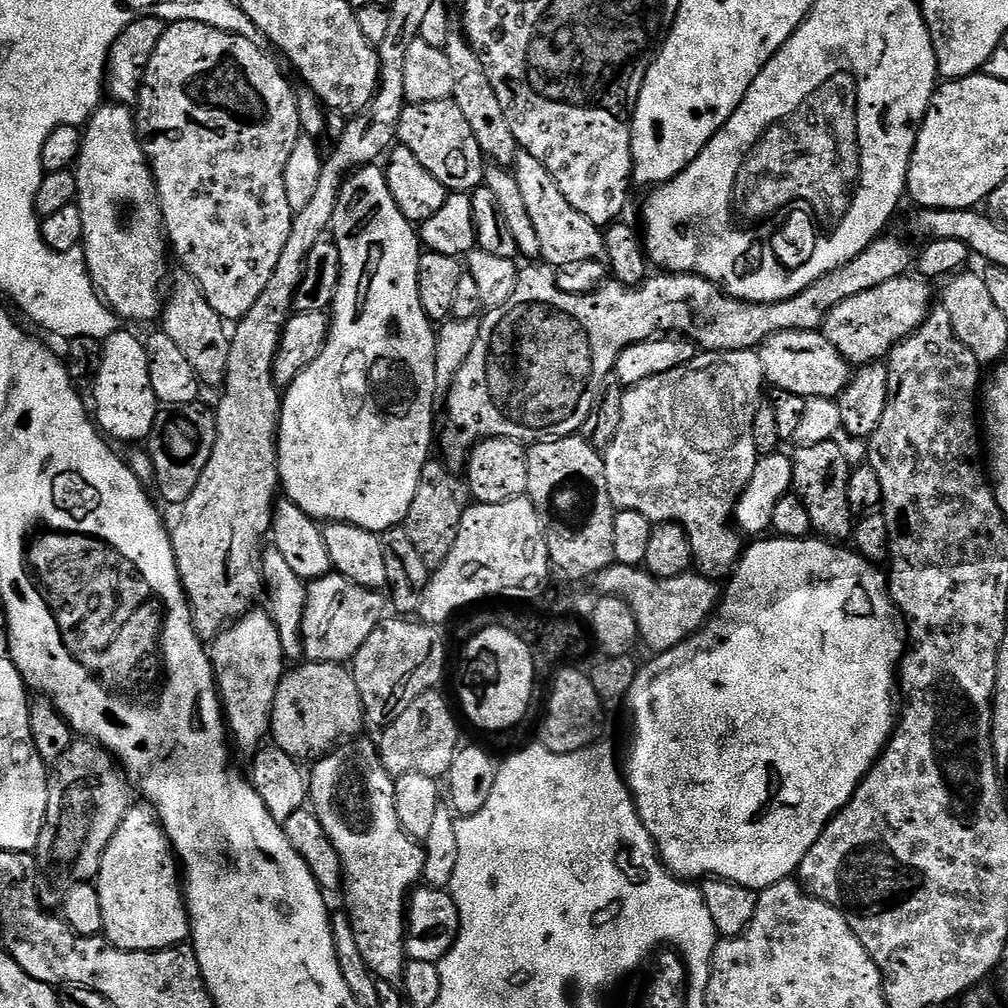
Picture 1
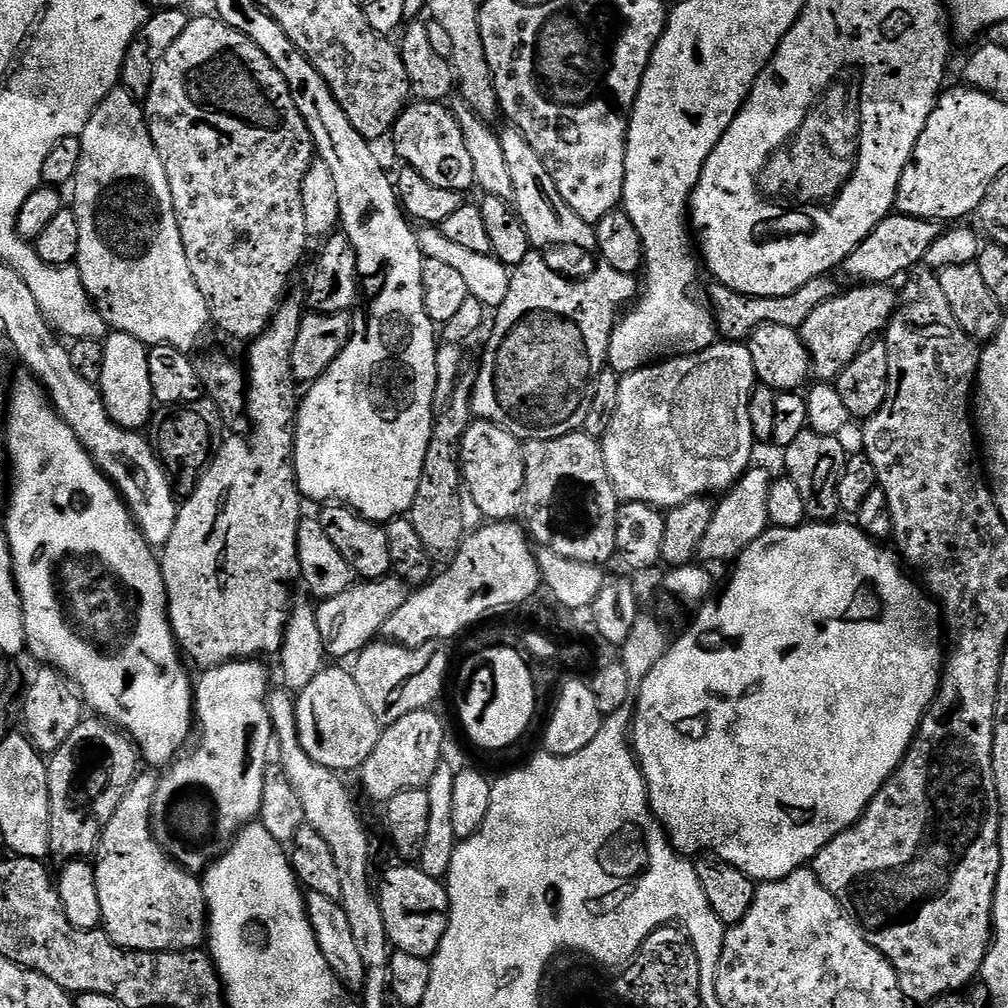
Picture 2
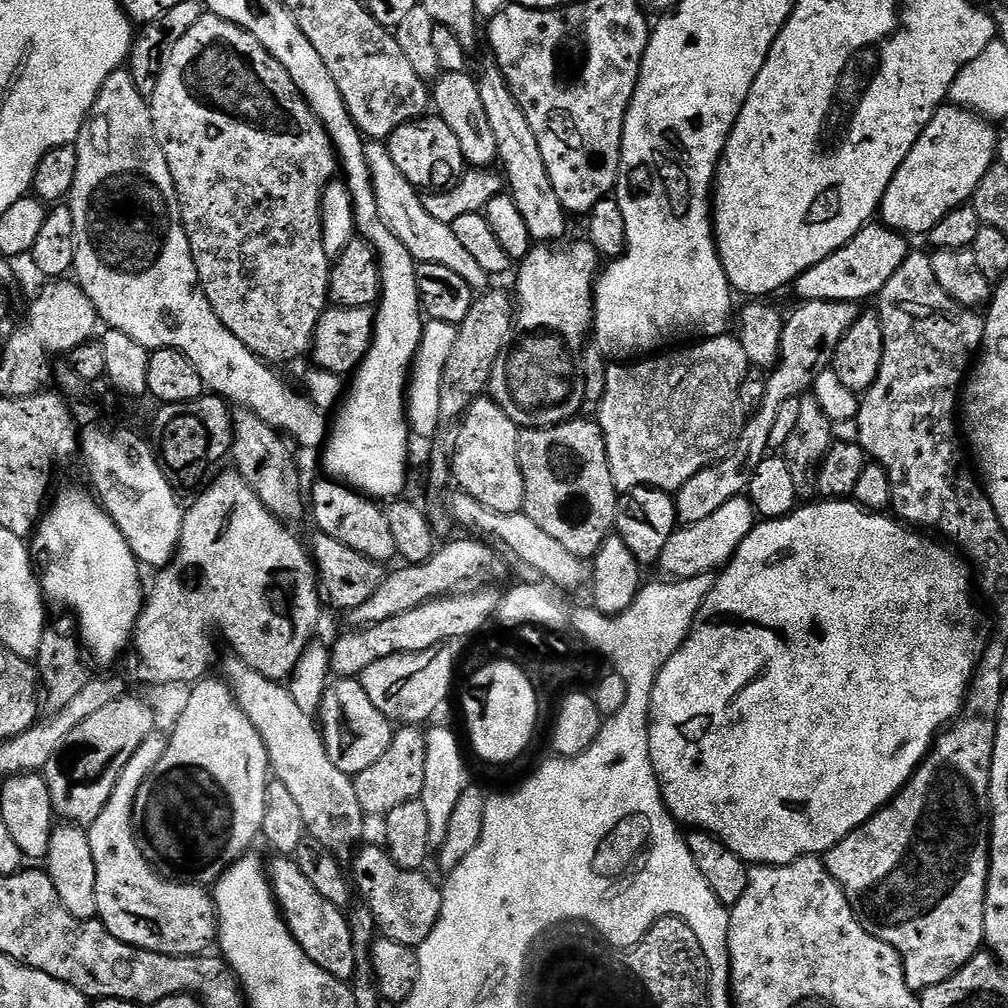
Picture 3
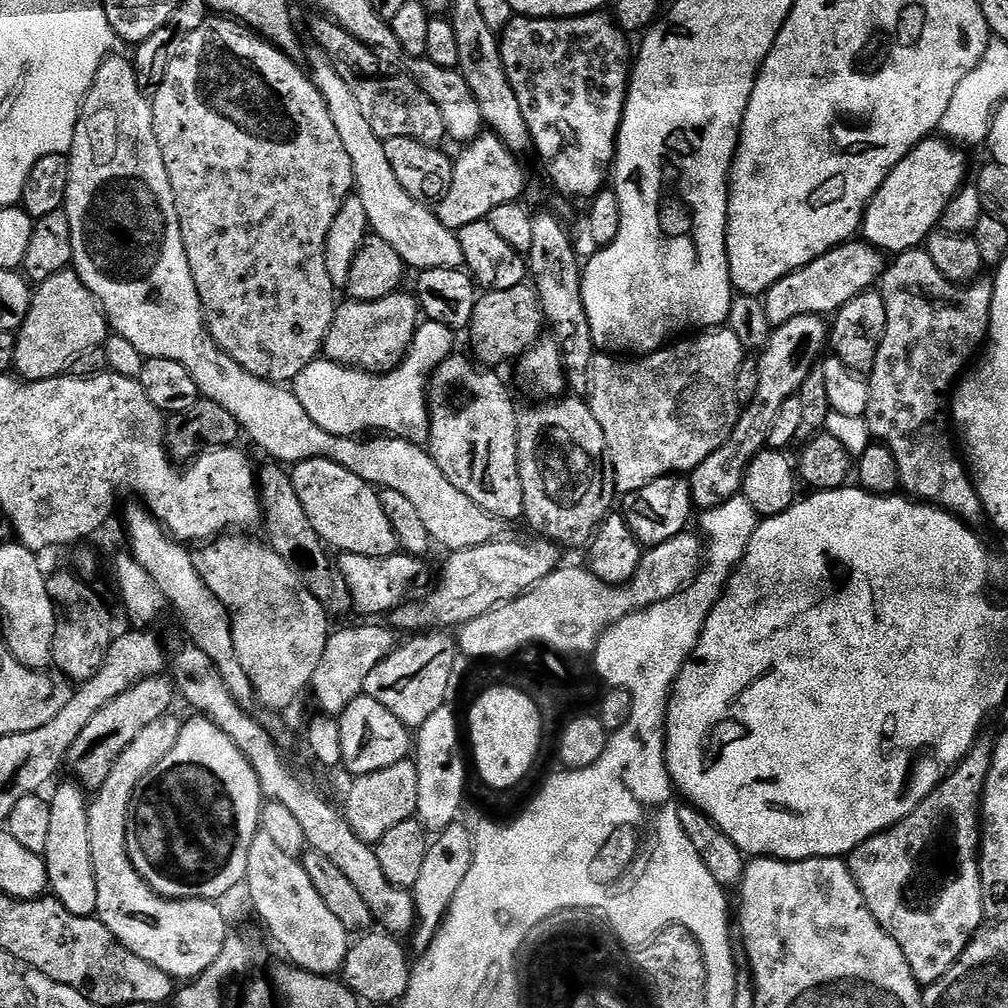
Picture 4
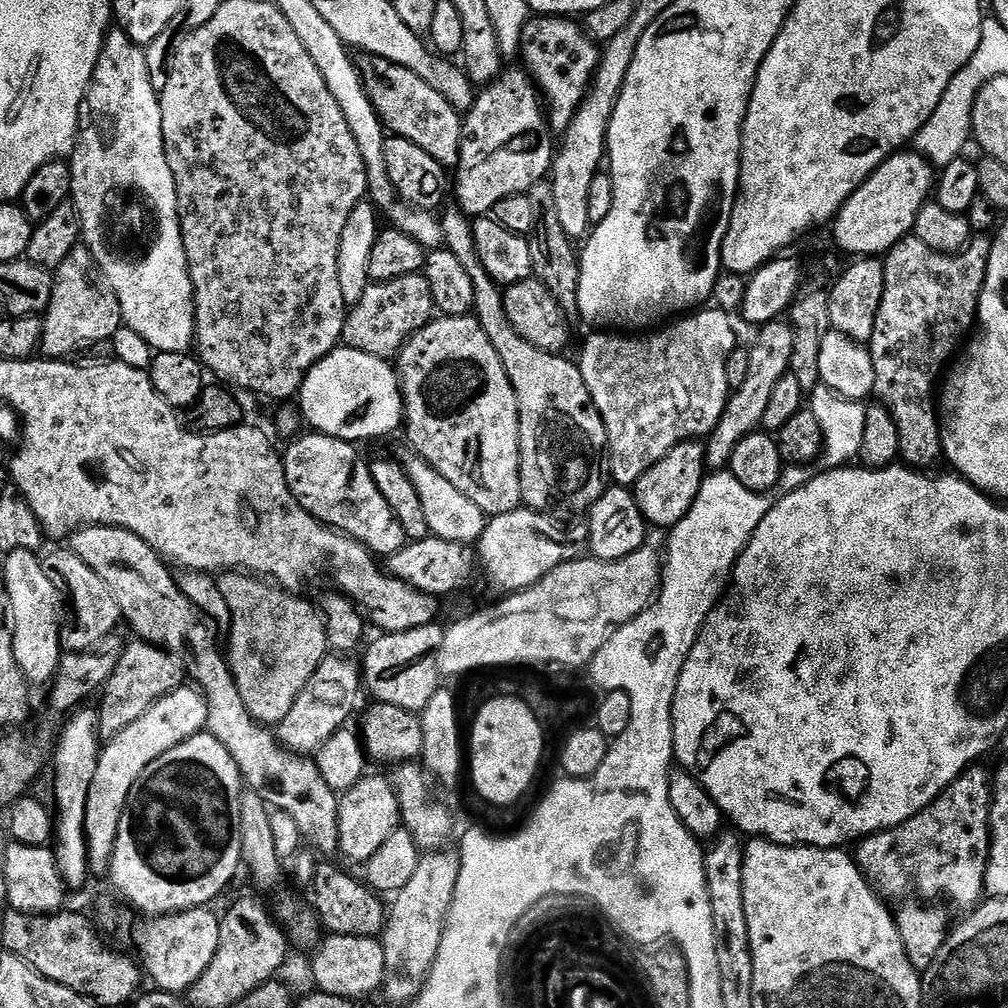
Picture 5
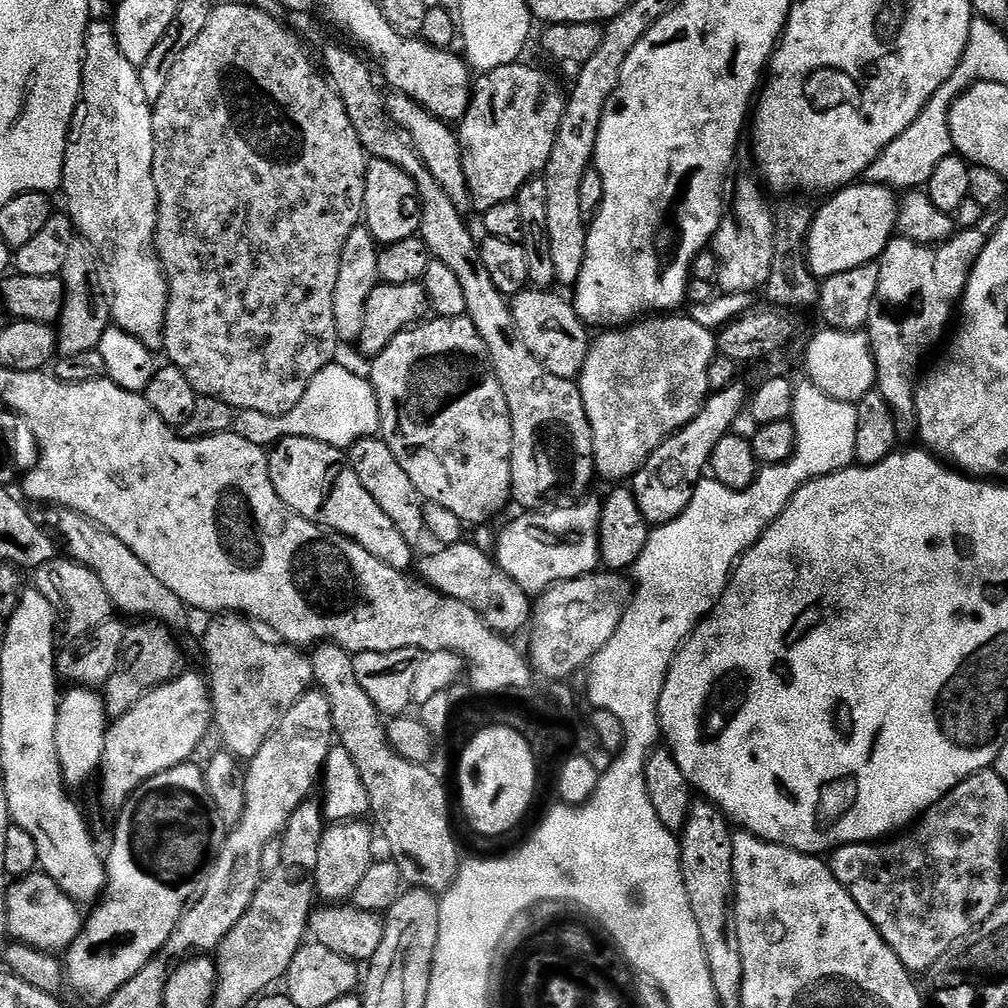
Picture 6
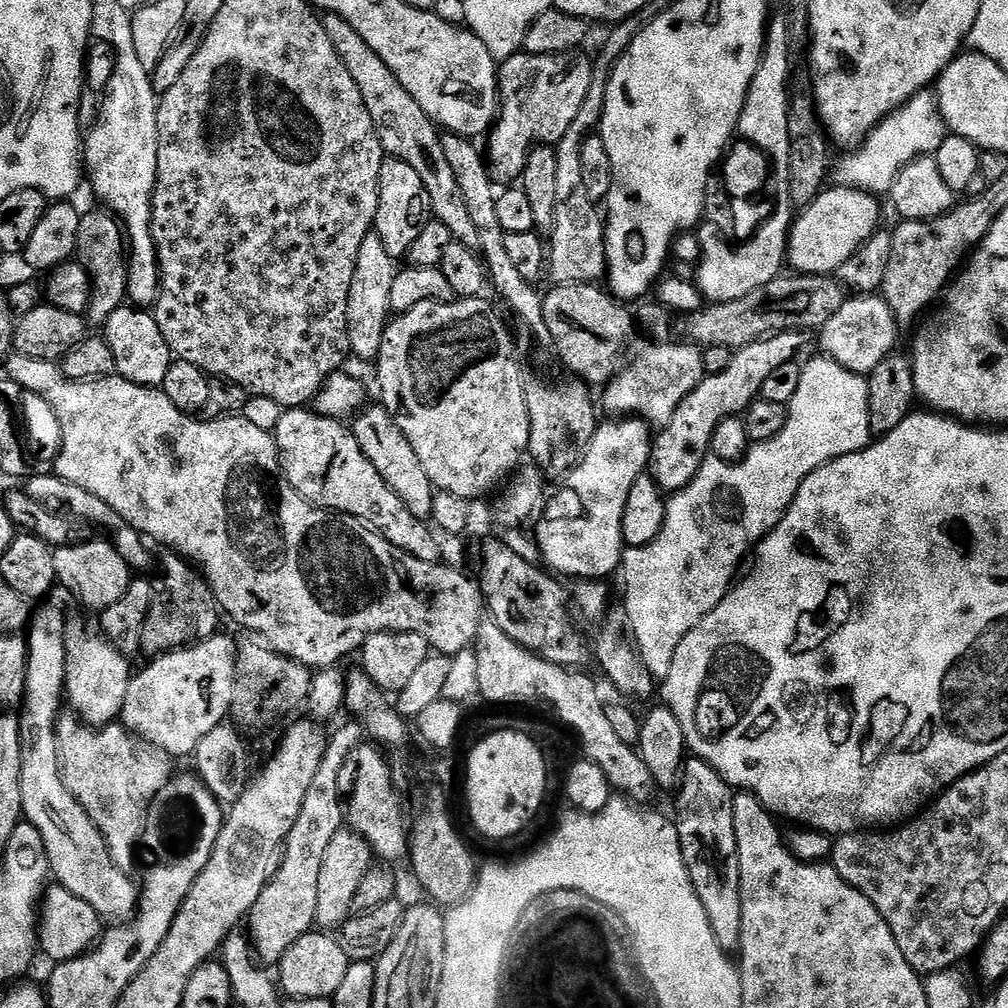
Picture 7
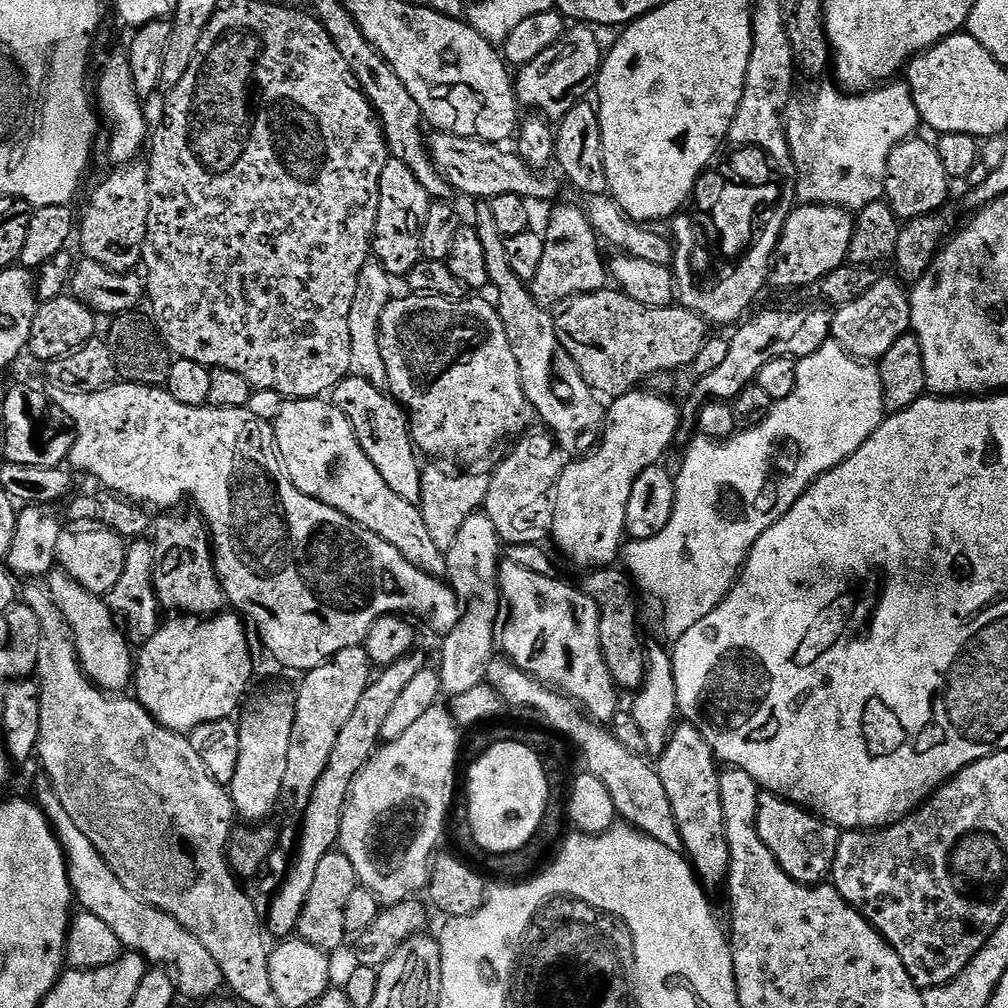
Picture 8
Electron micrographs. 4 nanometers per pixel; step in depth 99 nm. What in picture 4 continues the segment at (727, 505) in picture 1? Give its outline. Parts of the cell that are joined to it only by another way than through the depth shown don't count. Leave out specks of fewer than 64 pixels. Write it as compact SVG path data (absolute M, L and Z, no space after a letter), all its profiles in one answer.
M728 326L693 336L696 336L693 340L669 343L656 352L635 358L596 354L592 360L590 407L606 434L610 472L616 477L617 493L636 492L663 476L691 473L727 442L740 421L742 400L736 394L736 376L746 359L745 341Z

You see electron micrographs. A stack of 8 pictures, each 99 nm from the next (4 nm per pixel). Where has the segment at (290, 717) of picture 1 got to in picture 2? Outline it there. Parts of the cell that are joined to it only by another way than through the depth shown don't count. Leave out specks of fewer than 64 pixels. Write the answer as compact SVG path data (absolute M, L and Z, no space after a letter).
M324 666L314 680L298 692L295 701L300 745L318 766L345 774L351 768L358 770L366 758L374 754L382 726L374 714L370 714L370 706L366 706L366 698L362 698L362 690L358 690L358 682L347 667Z

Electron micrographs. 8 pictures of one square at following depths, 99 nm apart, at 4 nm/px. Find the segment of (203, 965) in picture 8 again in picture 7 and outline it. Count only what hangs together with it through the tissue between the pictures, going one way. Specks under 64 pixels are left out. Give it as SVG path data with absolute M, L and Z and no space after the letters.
M44 608L40 613L33 615L30 620L30 627L26 632L26 639L28 641L28 669L26 670L26 684L24 686L24 699L22 701L22 709L19 713L20 725L22 726L22 806L24 807L24 820L29 824L33 824L38 830L38 834L44 843L44 849L48 855L48 866L51 875L54 877L55 883L59 887L70 890L70 894L74 894L78 898L82 898L82 902L86 902L86 906L94 906L94 910L105 921L108 922L128 922L136 915L138 911L138 888L128 881L129 873L125 869L119 868L114 861L110 850L106 846L104 836L94 826L94 822L90 818L90 814L86 814L86 810L82 810L82 806L78 802L78 798L74 798L74 794L70 794L70 790L66 790L66 782L62 782L62 774L58 766L58 746L56 742L56 722L62 714L60 709L60 700L62 704L62 697L65 695L64 691L64 663L66 662L66 650L64 649L64 621L66 619L65 613L60 613L56 608Z

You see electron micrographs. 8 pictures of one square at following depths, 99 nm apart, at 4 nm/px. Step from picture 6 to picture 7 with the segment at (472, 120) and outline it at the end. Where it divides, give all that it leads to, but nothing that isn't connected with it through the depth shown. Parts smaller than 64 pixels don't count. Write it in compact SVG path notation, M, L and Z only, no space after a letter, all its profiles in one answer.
M521 50L499 65L498 115L486 136L486 160L493 181L519 181L532 149L537 145L555 146L562 134L570 130L570 122L582 110L582 102L592 85L593 61L583 54L577 50L535 56Z

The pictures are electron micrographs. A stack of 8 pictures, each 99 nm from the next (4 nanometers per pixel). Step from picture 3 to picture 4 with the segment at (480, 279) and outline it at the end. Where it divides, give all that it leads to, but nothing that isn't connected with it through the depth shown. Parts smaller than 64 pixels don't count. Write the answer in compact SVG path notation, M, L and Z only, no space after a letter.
M312 46L308 52L308 64L316 88L322 94L330 110L330 118L338 129L338 138L342 138L342 146L346 146L346 154L350 154L350 166L356 179L354 192L362 198L362 206L366 206L369 229L375 235L386 238L386 242L402 254L409 269L464 268L462 246L458 246L455 231L442 226L429 205L419 204L410 198L410 194L406 194L406 190L402 190L402 182L398 182L390 166L390 158L386 158L384 141L374 134L374 130L370 130L370 122L366 122L362 106L358 106L358 98L354 98L350 86L346 86L332 59L319 46Z

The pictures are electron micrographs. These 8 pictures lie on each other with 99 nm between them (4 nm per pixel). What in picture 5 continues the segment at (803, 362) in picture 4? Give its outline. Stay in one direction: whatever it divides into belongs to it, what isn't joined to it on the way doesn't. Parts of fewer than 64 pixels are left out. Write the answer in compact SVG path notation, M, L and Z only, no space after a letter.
M784 322L765 324L759 329L756 341L747 349L749 365L746 380L733 391L728 398L728 405L712 435L706 440L706 464L712 470L724 470L732 463L732 455L742 438L753 435L760 428L762 414L766 414L766 405L774 386L790 372L790 354L794 348L791 327Z

